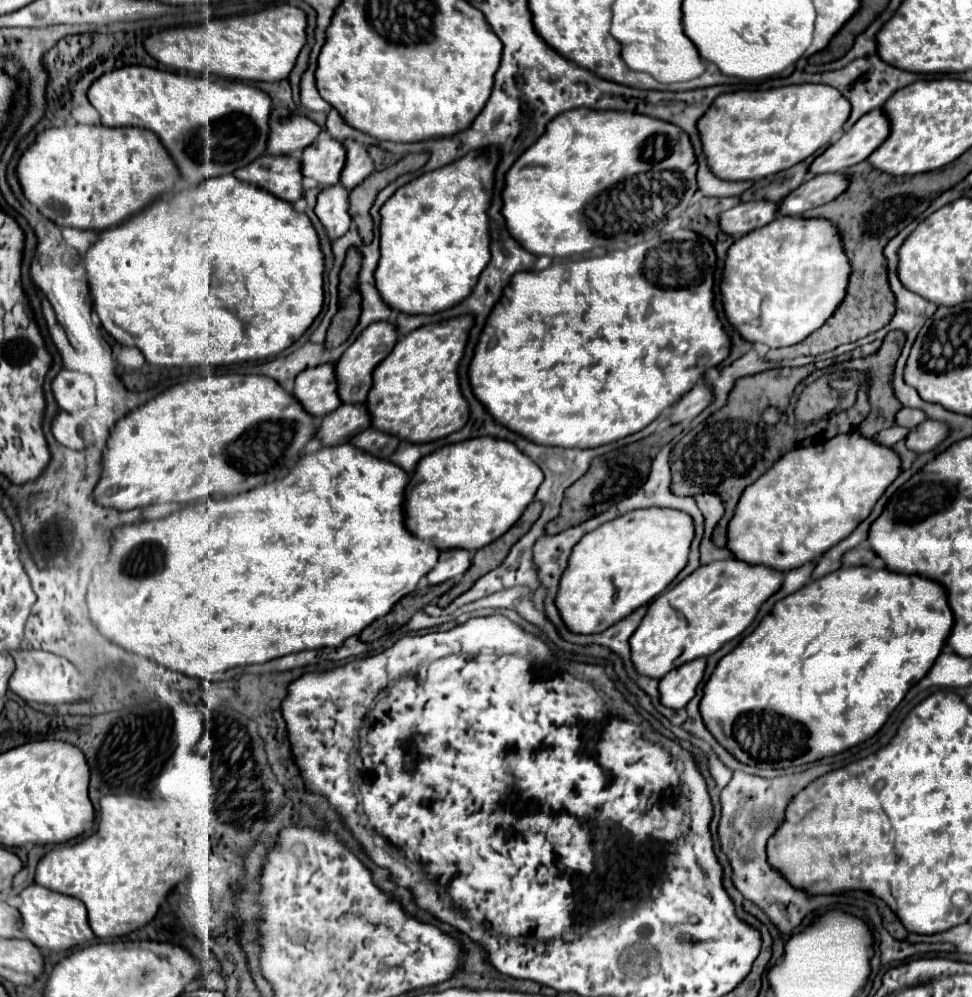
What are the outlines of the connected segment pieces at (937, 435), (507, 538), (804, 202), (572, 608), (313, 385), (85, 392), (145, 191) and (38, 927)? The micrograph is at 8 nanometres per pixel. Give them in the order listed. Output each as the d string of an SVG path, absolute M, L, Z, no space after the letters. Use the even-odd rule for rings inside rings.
M924 420L922 424L918 424L914 430L908 432L906 436L906 446L912 452L928 452L934 450L946 436L946 424L934 422L934 420Z
M532 502L532 504L524 510L524 514L520 516L520 520L518 520L504 536L500 536L496 542L488 544L486 548L474 552L474 556L472 556L472 566L464 572L464 576L458 580L458 584L454 584L454 588L450 588L444 596L440 596L438 606L440 606L440 608L446 608L456 596L460 596L460 594L464 594L466 590L470 590L472 584L474 584L480 576L484 576L484 574L488 574L490 570L498 568L498 566L502 564L502 560L508 556L512 544L514 544L516 540L520 540L520 536L524 536L524 532L528 532L528 528L538 520L540 512L542 512L542 504L540 504L540 502Z
M820 174L804 180L778 204L778 216L800 216L806 210L828 204L848 188L848 176L844 174Z
M670 508L632 510L588 532L572 550L572 556L568 558L568 568L560 578L560 592L556 594L556 608L566 628L574 634L600 634L632 614L636 608L652 602L686 566L692 536L692 518L680 510Z
M322 364L316 368L308 368L296 376L292 396L308 410L310 416L322 418L322 414L330 414L342 402L336 394L336 380L334 380L334 366Z
M62 368L52 380L52 394L58 406L66 412L76 412L94 404L94 382L88 374Z
M64 124L46 128L20 156L16 176L26 200L36 206L48 220L60 228L70 226L96 232L120 224L134 212L142 210L156 196L170 192L180 178L172 158L154 132L140 128L106 128L102 124Z
M32 884L28 888L24 888L20 894L20 918L22 918L22 926L20 932L24 938L28 938L34 946L38 948L46 948L52 952L60 952L60 950L68 950L76 944L82 944L84 940L92 940L94 934L88 928L88 920L86 920L86 908L80 900L70 898L70 896L62 896L58 892L46 890L38 884Z

